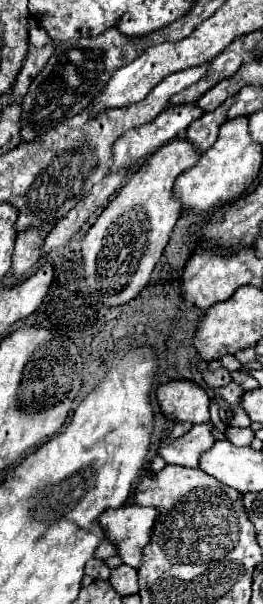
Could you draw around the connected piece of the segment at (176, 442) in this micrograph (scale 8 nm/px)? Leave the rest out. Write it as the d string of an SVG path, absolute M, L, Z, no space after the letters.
M196 424L190 432L180 438L166 438L160 442L158 454L166 460L166 464L178 464L186 468L198 468L198 458L204 450L214 444L212 424Z

